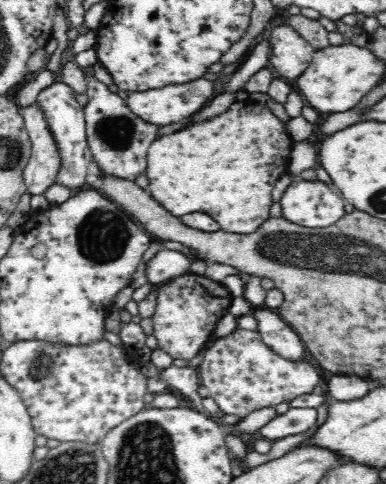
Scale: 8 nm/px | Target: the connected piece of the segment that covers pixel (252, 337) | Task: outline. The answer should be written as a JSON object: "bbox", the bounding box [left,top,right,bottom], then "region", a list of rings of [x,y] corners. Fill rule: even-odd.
{"bbox":[198,329,322,416],"region":[[[237,329],[229,336],[214,341],[211,347],[203,350],[204,358],[199,365],[198,374],[200,382],[208,388],[210,397],[218,403],[224,414],[235,414],[236,416],[248,416],[251,412],[262,410],[262,408],[274,408],[283,402],[290,402],[299,396],[310,394],[320,384],[322,374],[304,359],[292,361],[278,355],[270,345],[266,345],[261,335],[256,331]]]}

